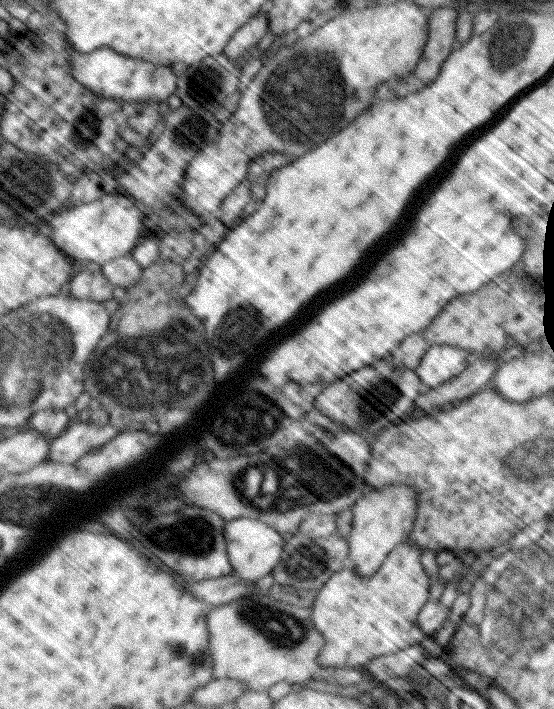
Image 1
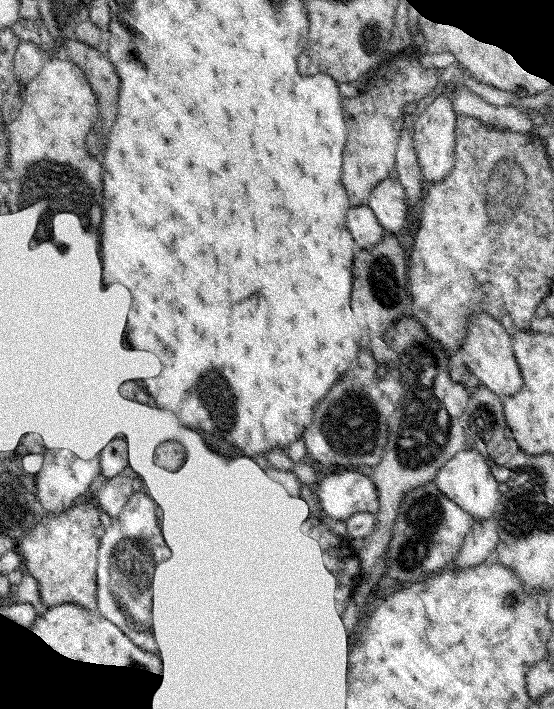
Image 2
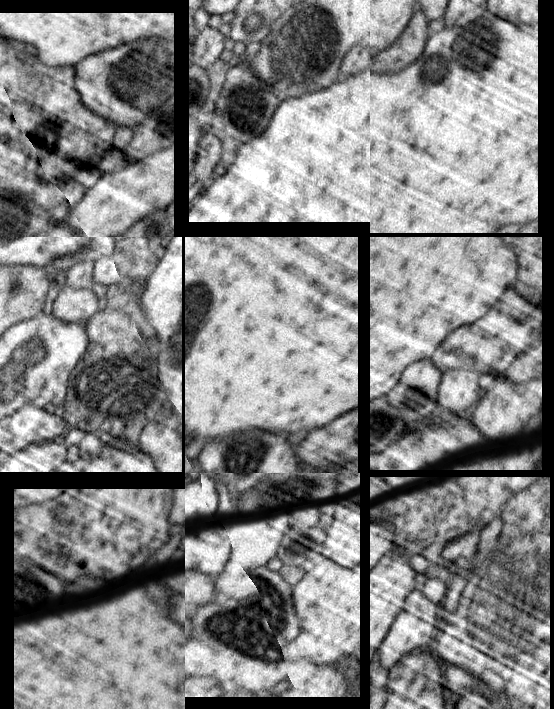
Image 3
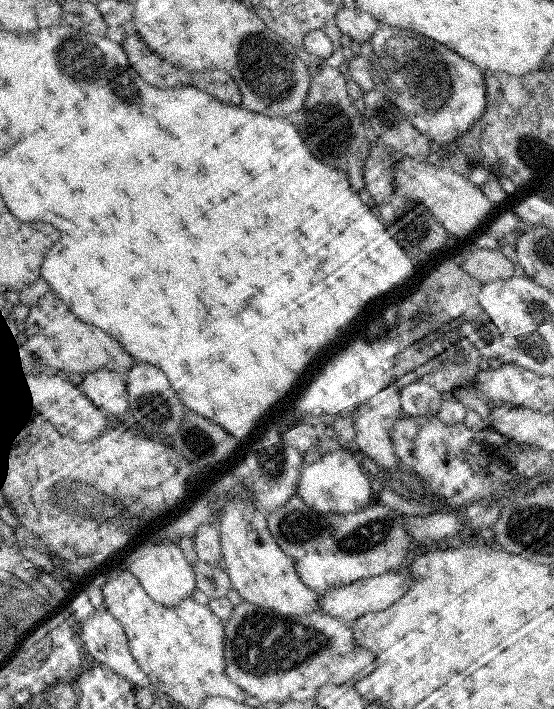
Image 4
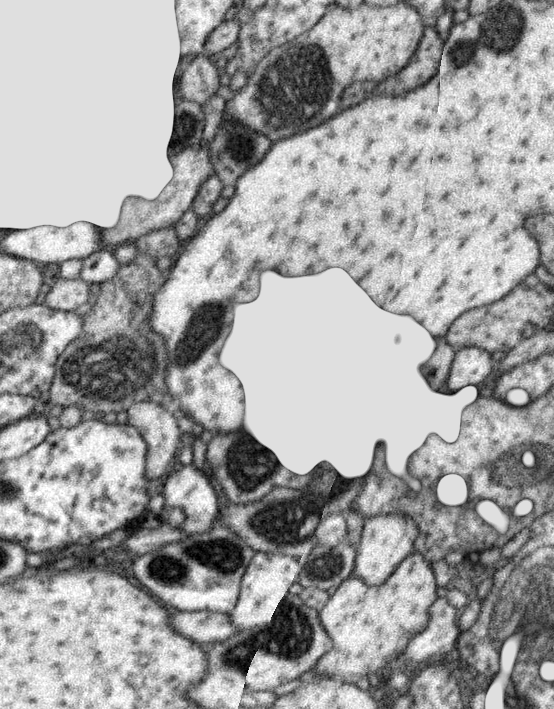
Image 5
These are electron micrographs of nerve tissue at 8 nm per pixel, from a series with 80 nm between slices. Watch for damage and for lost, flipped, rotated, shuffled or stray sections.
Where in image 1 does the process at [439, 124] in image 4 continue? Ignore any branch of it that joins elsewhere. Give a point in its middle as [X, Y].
[106, 72]

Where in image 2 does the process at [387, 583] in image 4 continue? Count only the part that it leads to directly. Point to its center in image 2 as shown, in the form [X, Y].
[480, 544]

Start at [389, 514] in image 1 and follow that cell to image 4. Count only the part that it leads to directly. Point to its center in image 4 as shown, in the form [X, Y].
[161, 568]

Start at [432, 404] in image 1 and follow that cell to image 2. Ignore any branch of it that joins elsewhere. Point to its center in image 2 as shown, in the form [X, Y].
[407, 164]

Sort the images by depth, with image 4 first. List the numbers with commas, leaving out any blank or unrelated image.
4, 3, 5, 2, 1

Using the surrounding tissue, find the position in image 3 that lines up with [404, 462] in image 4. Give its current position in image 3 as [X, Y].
[154, 525]

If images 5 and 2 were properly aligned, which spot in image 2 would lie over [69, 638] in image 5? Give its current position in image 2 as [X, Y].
[408, 678]

